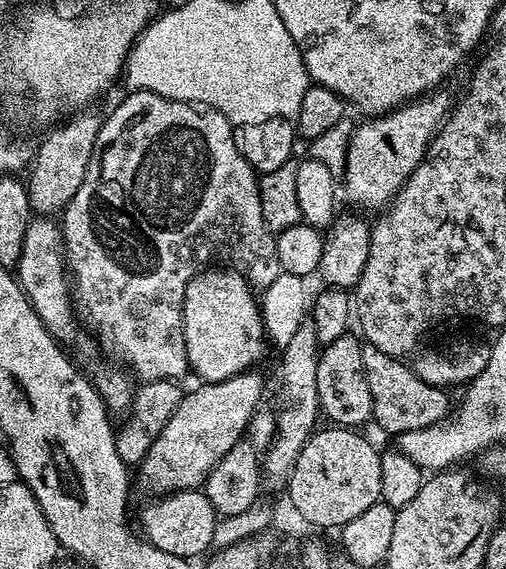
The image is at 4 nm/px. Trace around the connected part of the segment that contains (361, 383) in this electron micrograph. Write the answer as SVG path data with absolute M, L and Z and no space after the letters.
M348 334L337 338L331 344L322 345L317 362L317 398L322 415L328 416L332 425L352 430L372 419L373 406L373 394L369 394L369 382L365 374L363 344L360 337L354 335Z

